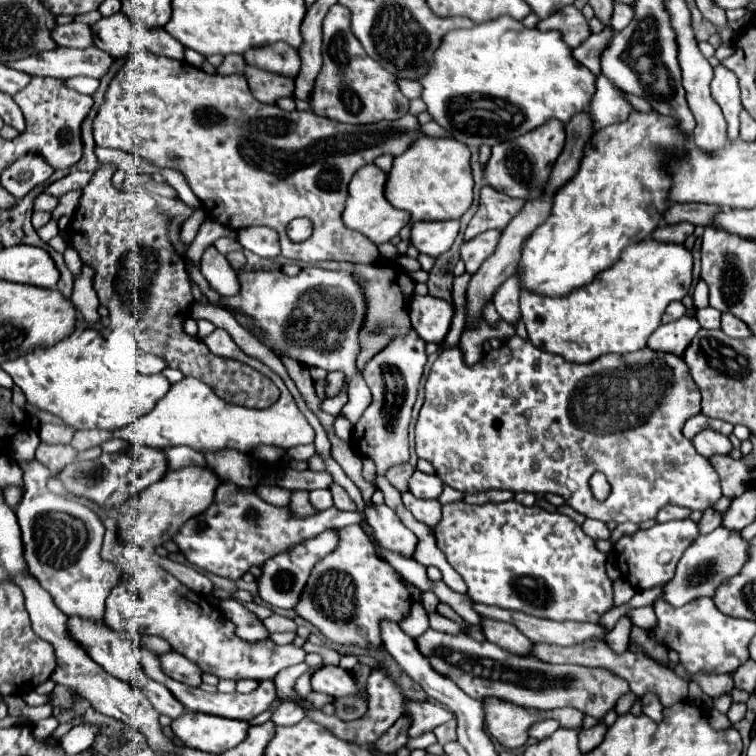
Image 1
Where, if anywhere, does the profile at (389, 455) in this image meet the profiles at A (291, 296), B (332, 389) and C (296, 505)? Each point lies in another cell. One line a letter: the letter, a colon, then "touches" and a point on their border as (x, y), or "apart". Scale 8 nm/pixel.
A: touches (370, 398)
B: apart
C: apart

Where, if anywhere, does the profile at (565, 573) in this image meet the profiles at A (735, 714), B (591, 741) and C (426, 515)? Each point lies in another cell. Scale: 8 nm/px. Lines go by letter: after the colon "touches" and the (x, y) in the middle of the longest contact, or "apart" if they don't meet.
A: apart
B: apart
C: touches (441, 517)

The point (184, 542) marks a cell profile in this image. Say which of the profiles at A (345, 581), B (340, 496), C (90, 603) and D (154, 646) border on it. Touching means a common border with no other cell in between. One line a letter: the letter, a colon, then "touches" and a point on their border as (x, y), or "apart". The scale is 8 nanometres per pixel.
A: touches (349, 524)
B: touches (342, 509)
C: apart
D: apart

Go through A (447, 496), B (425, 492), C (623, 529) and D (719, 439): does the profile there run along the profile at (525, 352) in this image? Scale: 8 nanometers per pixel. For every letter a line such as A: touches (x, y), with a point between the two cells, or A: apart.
A: touches (453, 488)
B: touches (439, 479)
C: touches (629, 523)
D: touches (698, 451)

